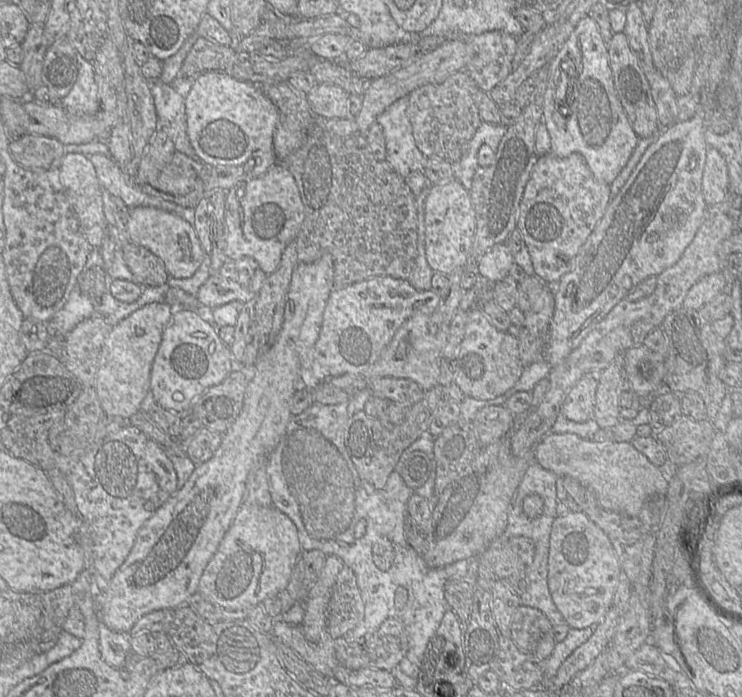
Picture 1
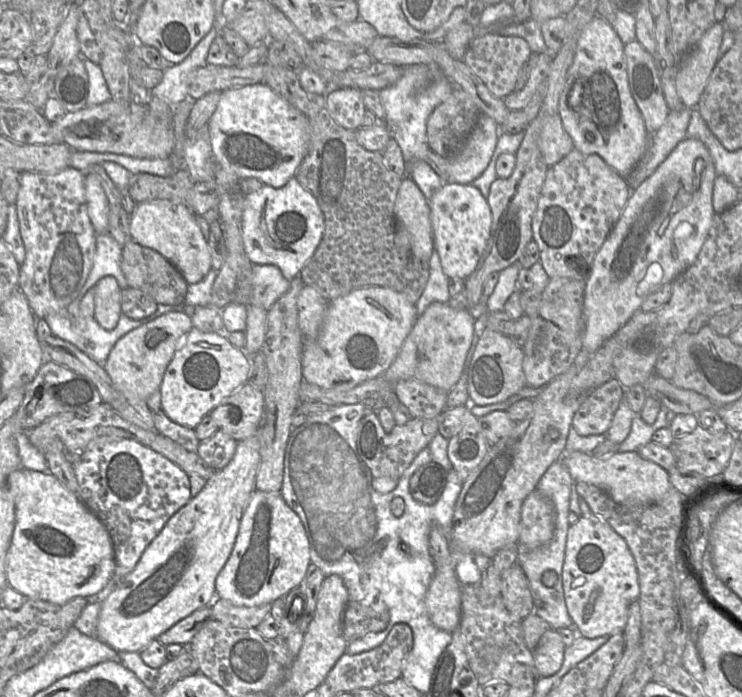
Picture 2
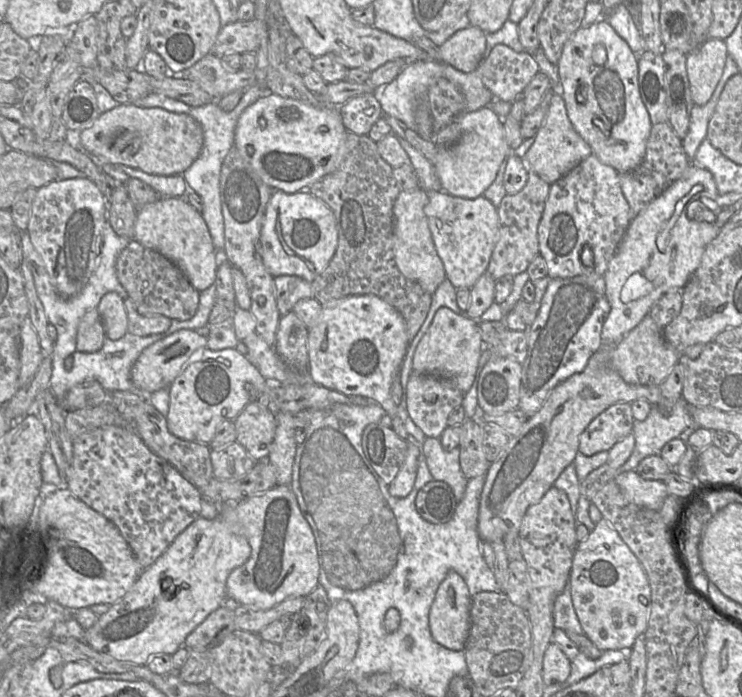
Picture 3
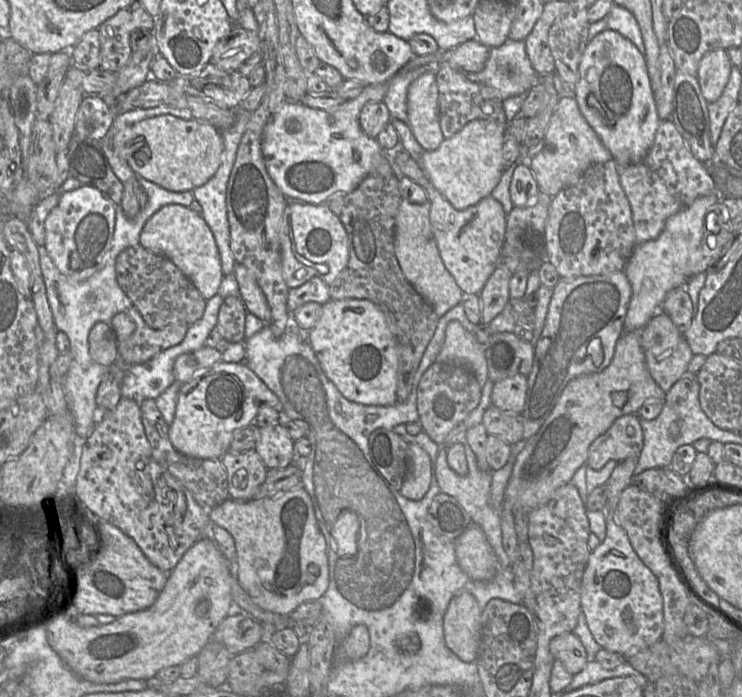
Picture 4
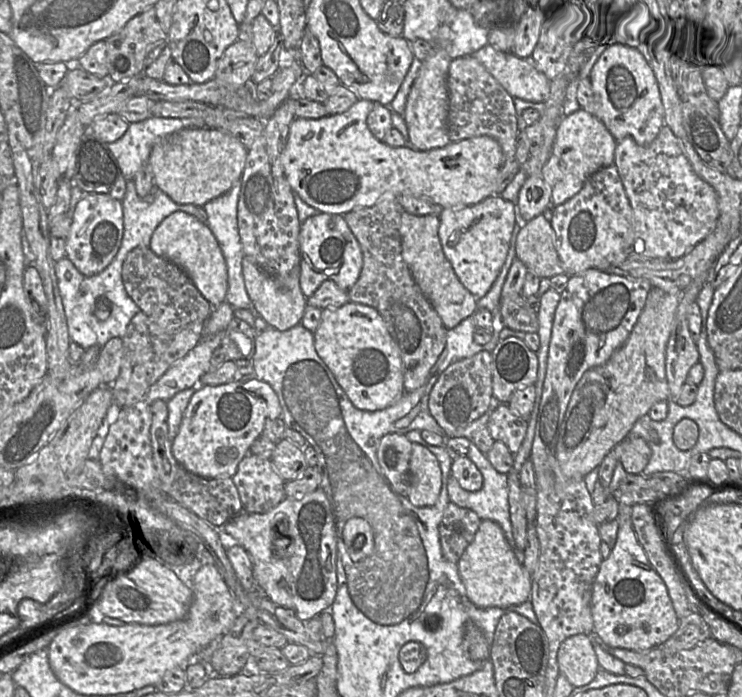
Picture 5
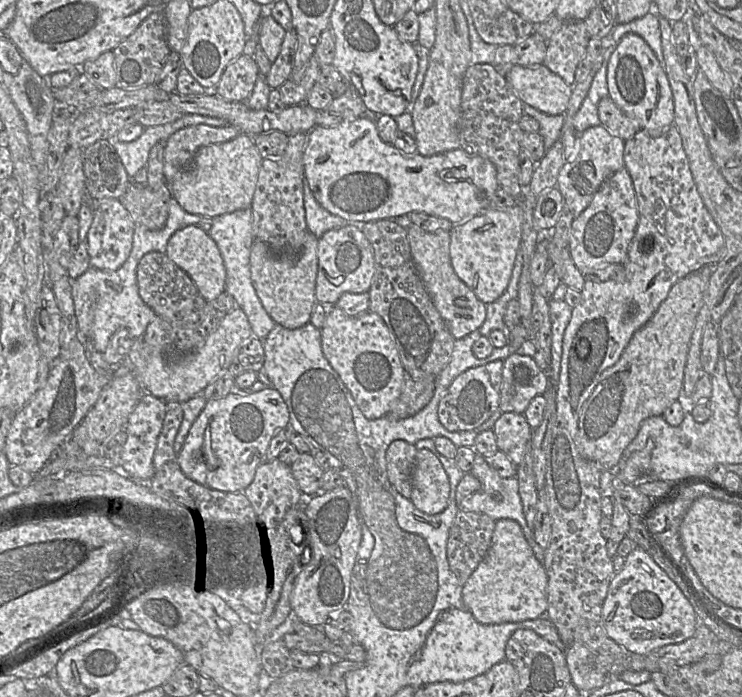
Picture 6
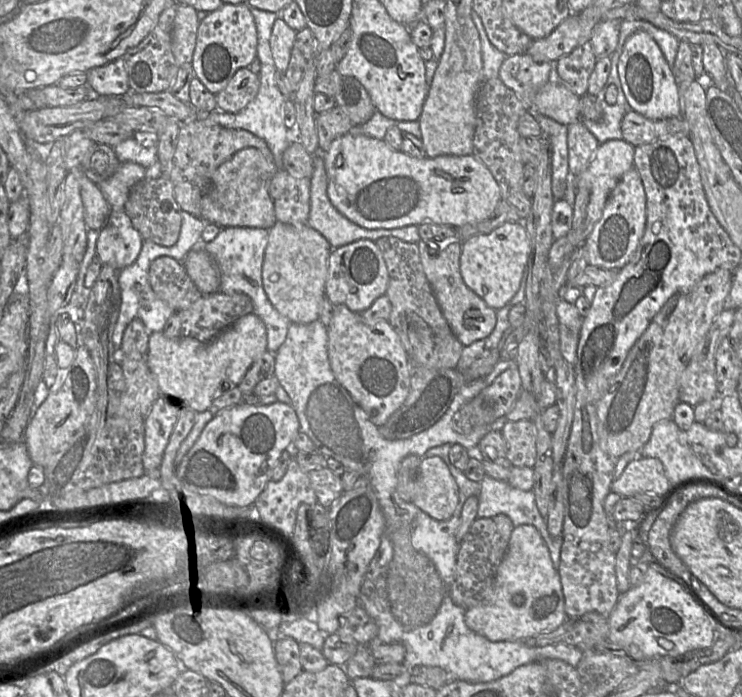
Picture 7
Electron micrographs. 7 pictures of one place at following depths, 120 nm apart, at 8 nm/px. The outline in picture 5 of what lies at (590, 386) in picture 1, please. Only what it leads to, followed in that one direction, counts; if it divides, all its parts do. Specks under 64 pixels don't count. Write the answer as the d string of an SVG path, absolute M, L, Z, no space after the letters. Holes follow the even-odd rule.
M626 438L617 444L598 466L599 480L603 486L610 485L617 460L622 463L627 473L642 474L650 457L651 449L643 438Z

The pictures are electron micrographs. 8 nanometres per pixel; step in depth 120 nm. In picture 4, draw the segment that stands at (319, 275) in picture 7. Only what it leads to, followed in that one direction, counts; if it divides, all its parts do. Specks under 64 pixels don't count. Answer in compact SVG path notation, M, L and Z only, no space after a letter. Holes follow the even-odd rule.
M236 263L234 276L239 286L239 297L247 312L268 324L271 321L271 310L253 274L244 265Z

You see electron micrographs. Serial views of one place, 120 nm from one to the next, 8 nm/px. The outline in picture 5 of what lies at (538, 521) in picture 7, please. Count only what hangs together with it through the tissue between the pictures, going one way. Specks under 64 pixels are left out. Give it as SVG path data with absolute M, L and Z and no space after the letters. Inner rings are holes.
M469 440L469 450L467 455L481 472L484 481L483 487L478 491L468 491L462 488L455 477L451 475L448 479L448 495L450 500L458 506L474 511L482 520L493 520L498 523L502 528L507 541L513 548L518 561L522 564L524 561L524 553L516 548L512 532L508 501L509 487L507 475L498 472L487 459L486 454L482 453L471 440Z

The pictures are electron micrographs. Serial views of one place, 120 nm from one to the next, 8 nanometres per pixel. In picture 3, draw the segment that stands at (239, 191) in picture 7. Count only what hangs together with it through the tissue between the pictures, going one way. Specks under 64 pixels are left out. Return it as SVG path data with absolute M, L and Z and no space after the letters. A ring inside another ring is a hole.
M121 103L101 113L94 124L78 133L76 138L79 147L90 157L156 175L182 175L198 158L204 143L202 126L189 114Z

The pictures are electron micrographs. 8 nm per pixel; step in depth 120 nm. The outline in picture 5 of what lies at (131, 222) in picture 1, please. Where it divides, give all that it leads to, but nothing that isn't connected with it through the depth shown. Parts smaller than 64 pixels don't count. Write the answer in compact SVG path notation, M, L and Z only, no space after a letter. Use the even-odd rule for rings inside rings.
M175 211L168 215L155 229L149 249L179 266L190 278L212 310L226 302L227 269L217 240L209 227L194 215Z

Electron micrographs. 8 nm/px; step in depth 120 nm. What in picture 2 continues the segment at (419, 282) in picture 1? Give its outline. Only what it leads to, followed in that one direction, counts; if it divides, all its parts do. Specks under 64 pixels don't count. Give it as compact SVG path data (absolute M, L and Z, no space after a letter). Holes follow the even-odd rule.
M434 249L429 261L429 278L416 304L418 316L421 315L432 302L448 303L451 298L448 282L449 277L443 272L438 252Z

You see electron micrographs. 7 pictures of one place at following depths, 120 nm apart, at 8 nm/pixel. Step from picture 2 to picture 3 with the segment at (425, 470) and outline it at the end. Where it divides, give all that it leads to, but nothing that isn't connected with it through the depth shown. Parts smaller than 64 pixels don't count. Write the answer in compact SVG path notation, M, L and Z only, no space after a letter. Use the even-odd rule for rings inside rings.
M436 479L423 485L415 497L418 513L434 524L449 522L455 514L457 503L449 484Z

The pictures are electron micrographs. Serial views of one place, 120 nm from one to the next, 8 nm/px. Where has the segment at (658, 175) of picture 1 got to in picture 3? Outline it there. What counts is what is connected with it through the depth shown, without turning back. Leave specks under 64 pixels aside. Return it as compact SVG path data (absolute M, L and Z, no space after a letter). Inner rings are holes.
M692 159L681 178L632 218L603 274L605 293L611 307L602 327L603 346L614 345L623 339L649 314L652 306L664 294L681 291L689 281L701 261L706 245L720 230L714 224L718 213L715 206L708 206L708 211L702 214L704 207L700 207L699 201L695 199L708 198L718 208L715 201L717 194L711 172L694 164Z

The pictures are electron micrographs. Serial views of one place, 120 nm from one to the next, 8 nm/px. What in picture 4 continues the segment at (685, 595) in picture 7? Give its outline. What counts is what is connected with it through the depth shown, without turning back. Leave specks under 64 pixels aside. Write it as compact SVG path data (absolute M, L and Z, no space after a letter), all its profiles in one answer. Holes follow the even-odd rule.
M627 458L618 462L607 481L608 500L601 511L606 520L606 537L591 551L581 580L581 609L588 627L602 649L624 656L634 655L661 640L664 631L663 598L659 581L634 551L626 531L614 521L614 511L622 492L632 485L638 458Z

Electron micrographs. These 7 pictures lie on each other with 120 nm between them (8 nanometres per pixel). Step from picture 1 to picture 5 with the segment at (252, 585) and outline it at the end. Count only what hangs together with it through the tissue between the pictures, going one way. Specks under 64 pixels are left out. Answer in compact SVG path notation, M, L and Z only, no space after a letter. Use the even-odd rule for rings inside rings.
M322 488L305 494L301 498L287 497L266 513L242 512L229 520L222 529L249 554L254 578L273 603L293 610L296 617L302 621L330 610L338 590L337 534L334 507L330 497ZM283 536L287 536L290 542L285 549L281 549L279 555L278 537Z

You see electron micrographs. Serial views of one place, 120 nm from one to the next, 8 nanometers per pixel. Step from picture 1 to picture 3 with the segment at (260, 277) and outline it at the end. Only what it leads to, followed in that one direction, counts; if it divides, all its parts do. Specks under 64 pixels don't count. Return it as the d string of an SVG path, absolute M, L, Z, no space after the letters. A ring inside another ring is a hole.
M280 275L274 277L276 303L282 315L292 311L303 298L314 297L311 282L297 276Z

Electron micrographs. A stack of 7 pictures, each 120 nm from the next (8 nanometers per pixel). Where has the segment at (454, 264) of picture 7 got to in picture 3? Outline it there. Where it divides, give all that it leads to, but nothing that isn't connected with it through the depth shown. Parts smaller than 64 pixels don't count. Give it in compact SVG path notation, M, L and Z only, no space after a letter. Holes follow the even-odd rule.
M421 187L399 192L393 206L393 251L396 265L402 274L406 278L418 282L432 295L447 276L442 260L435 249L428 226L425 214L427 203L428 195Z

